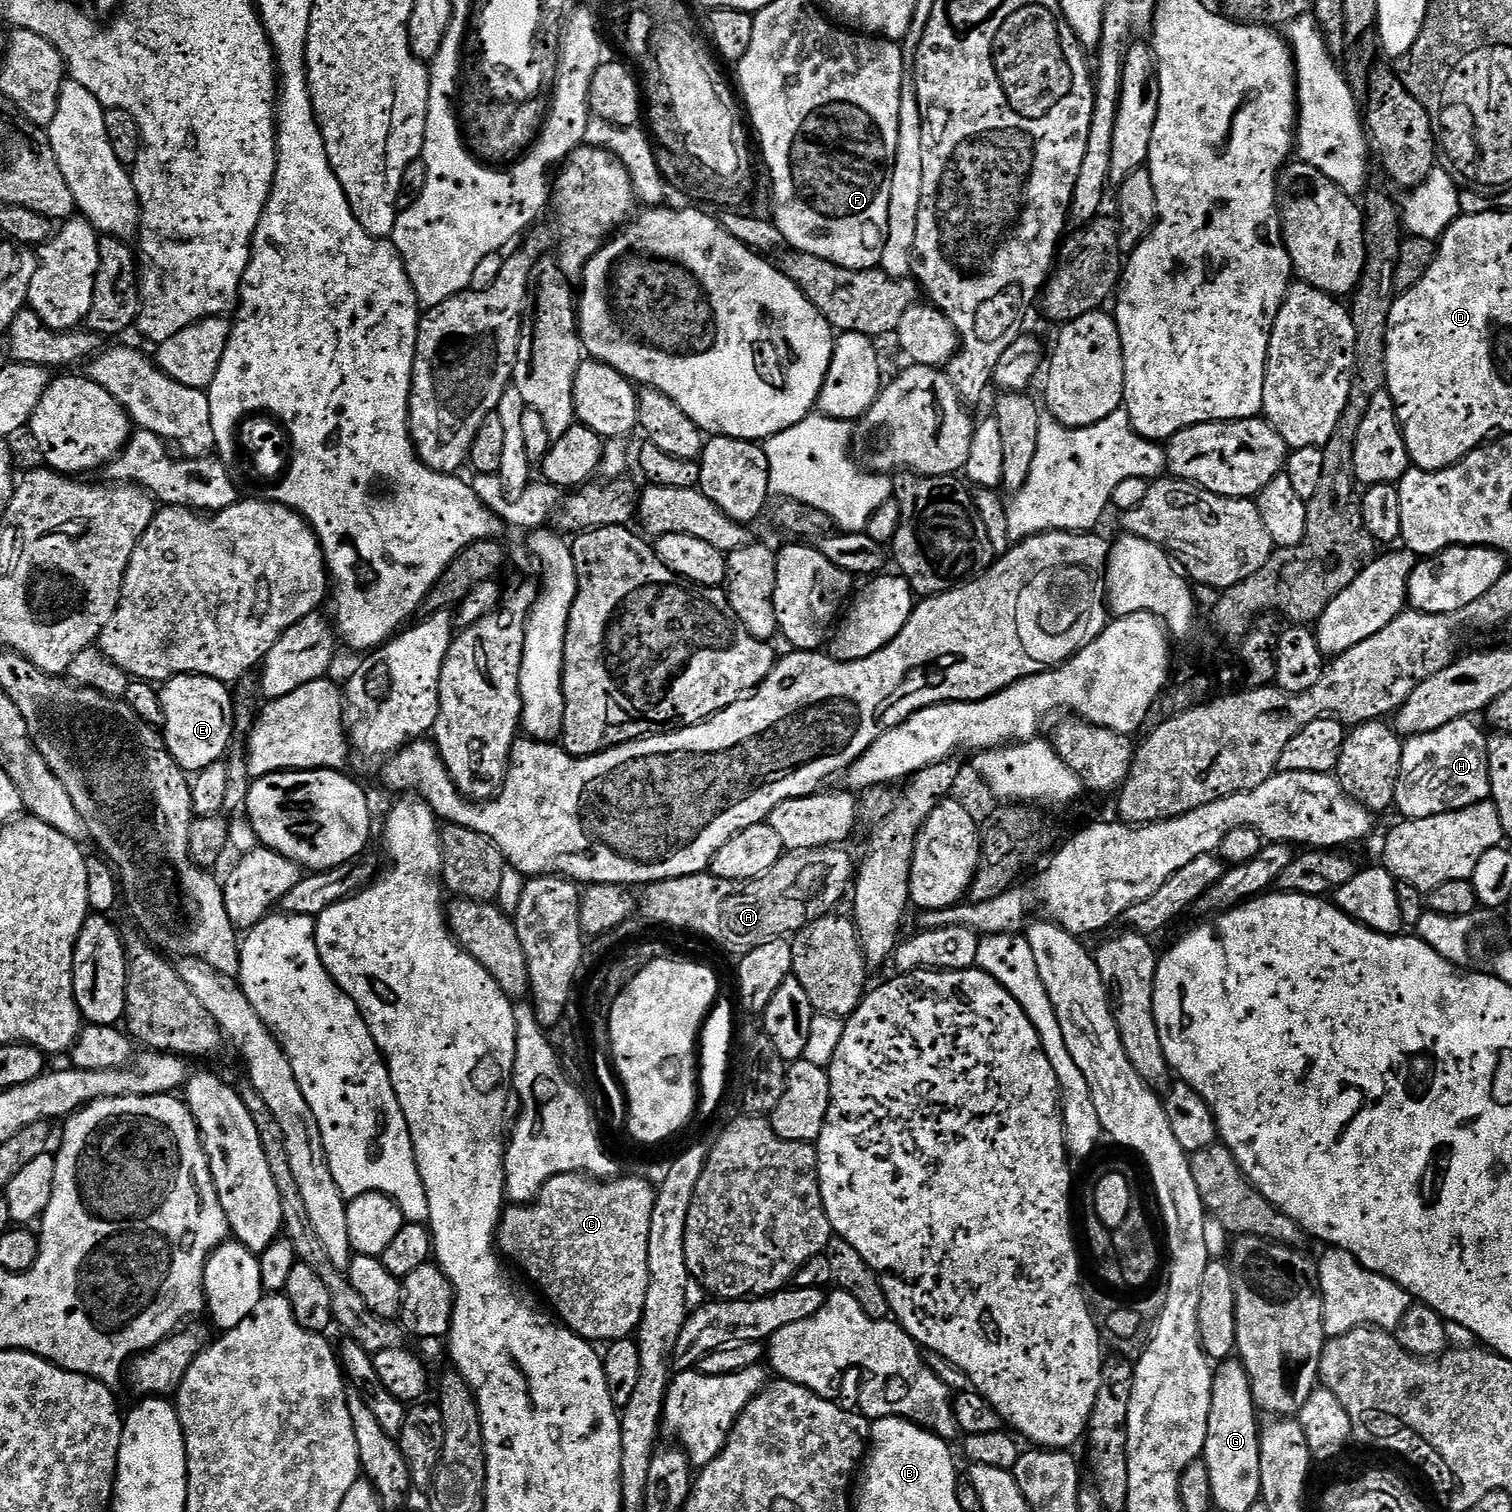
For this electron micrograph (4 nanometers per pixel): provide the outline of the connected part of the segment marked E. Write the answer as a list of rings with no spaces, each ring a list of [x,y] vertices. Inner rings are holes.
[[[173,676],[159,689],[164,707],[164,744],[185,773],[199,774],[212,763],[225,759],[228,745],[234,739],[234,699],[228,692],[229,685],[209,676]]]

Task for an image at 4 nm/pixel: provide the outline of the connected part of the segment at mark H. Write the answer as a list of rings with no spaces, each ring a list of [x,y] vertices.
[[[1465,718],[1446,722],[1446,726],[1413,736],[1405,743],[1394,801],[1395,811],[1400,811],[1403,819],[1417,820],[1462,810],[1466,806],[1483,804],[1491,797],[1488,740],[1474,721]]]

